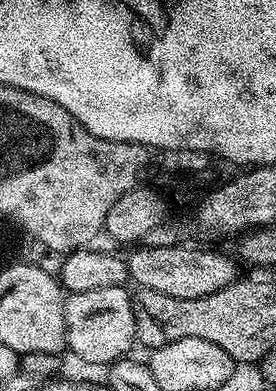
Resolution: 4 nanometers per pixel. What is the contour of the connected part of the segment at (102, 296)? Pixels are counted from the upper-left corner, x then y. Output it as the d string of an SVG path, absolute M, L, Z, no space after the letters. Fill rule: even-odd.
M113 289L83 291L77 295L69 294L64 301L66 317L67 350L73 351L80 359L88 363L107 365L113 359L129 354L128 351L138 339L136 330L136 311L134 303Z

